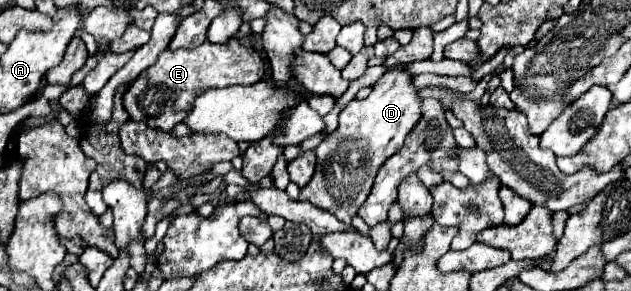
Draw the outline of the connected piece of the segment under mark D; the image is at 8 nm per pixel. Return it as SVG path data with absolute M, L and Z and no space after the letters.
M404 70L386 72L366 100L354 98L342 112L338 128L314 150L318 156L316 172L308 186L300 190L298 200L310 202L320 210L332 212L340 222L352 226L352 218L370 194L378 168L402 148L404 138L420 120L418 90L410 86L410 74Z

